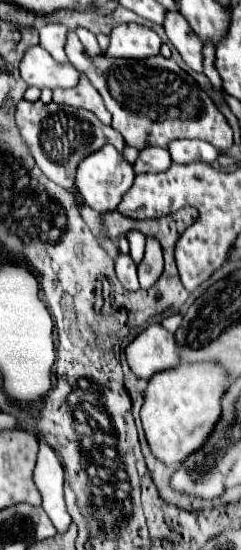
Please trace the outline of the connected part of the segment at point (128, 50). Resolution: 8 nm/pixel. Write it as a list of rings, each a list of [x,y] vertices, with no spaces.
[[[123,23],[111,31],[111,43],[107,57],[125,57],[125,59],[147,59],[159,53],[161,37],[139,23]]]

